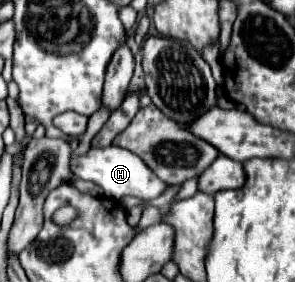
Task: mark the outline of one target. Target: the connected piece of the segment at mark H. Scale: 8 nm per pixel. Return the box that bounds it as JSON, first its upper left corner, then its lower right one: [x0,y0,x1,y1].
[70,147,166,201]

